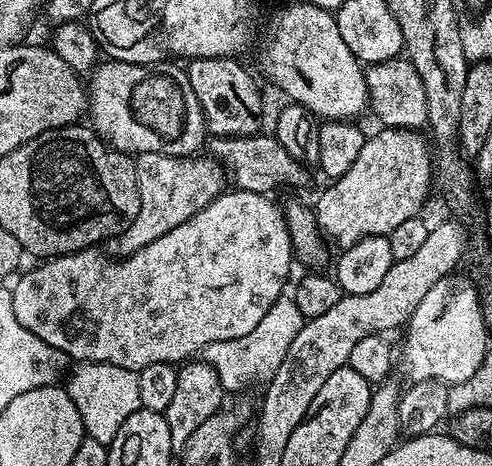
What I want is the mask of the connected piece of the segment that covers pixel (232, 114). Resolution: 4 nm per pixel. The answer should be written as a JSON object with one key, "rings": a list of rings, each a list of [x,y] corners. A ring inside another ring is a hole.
{"rings":[[[204,56],[192,58],[185,63],[188,84],[196,92],[196,100],[204,112],[207,131],[216,138],[239,138],[252,136],[263,129],[262,94],[258,82],[238,63],[234,56]]]}

